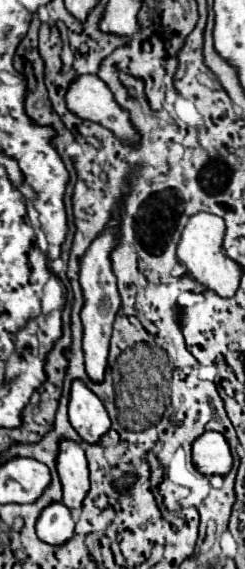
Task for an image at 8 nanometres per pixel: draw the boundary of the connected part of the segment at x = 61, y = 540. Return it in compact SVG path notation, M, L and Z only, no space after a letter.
M53 503L43 509L39 523L37 523L37 537L49 545L65 545L73 537L75 521L71 511L63 507L63 503Z

